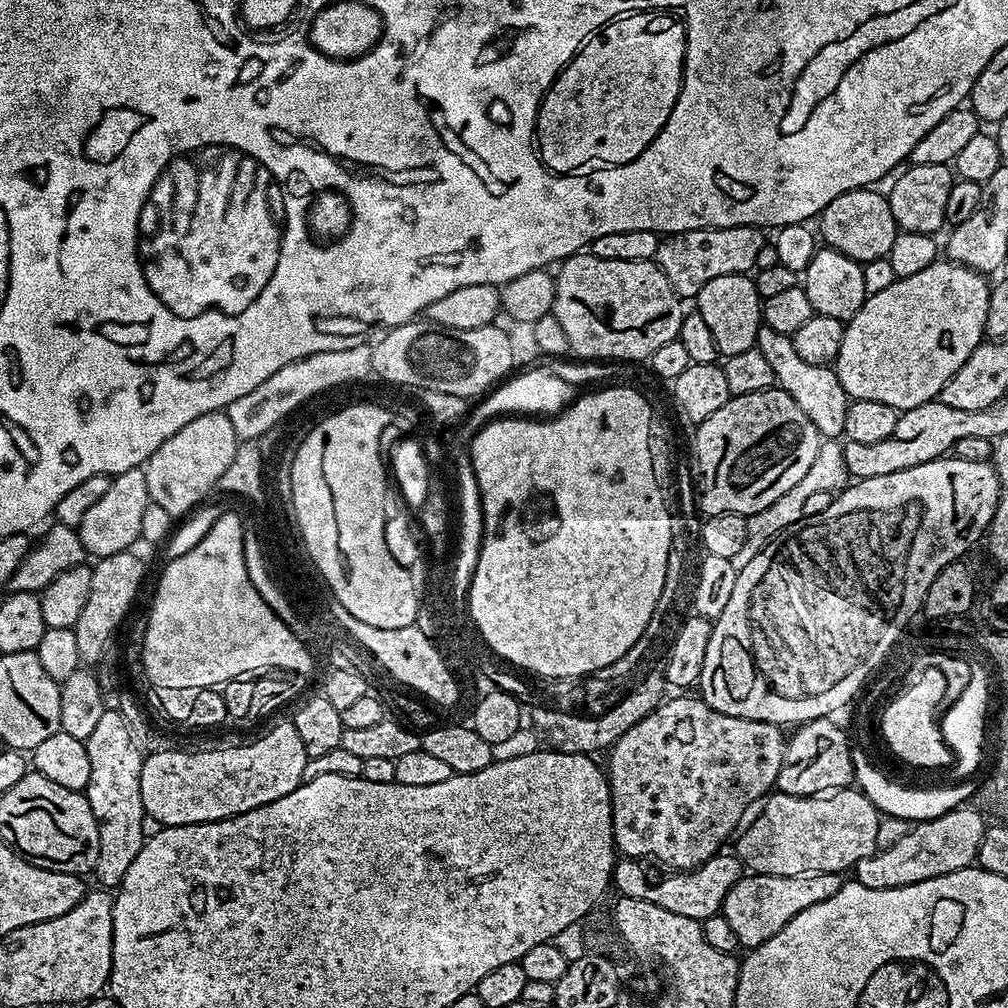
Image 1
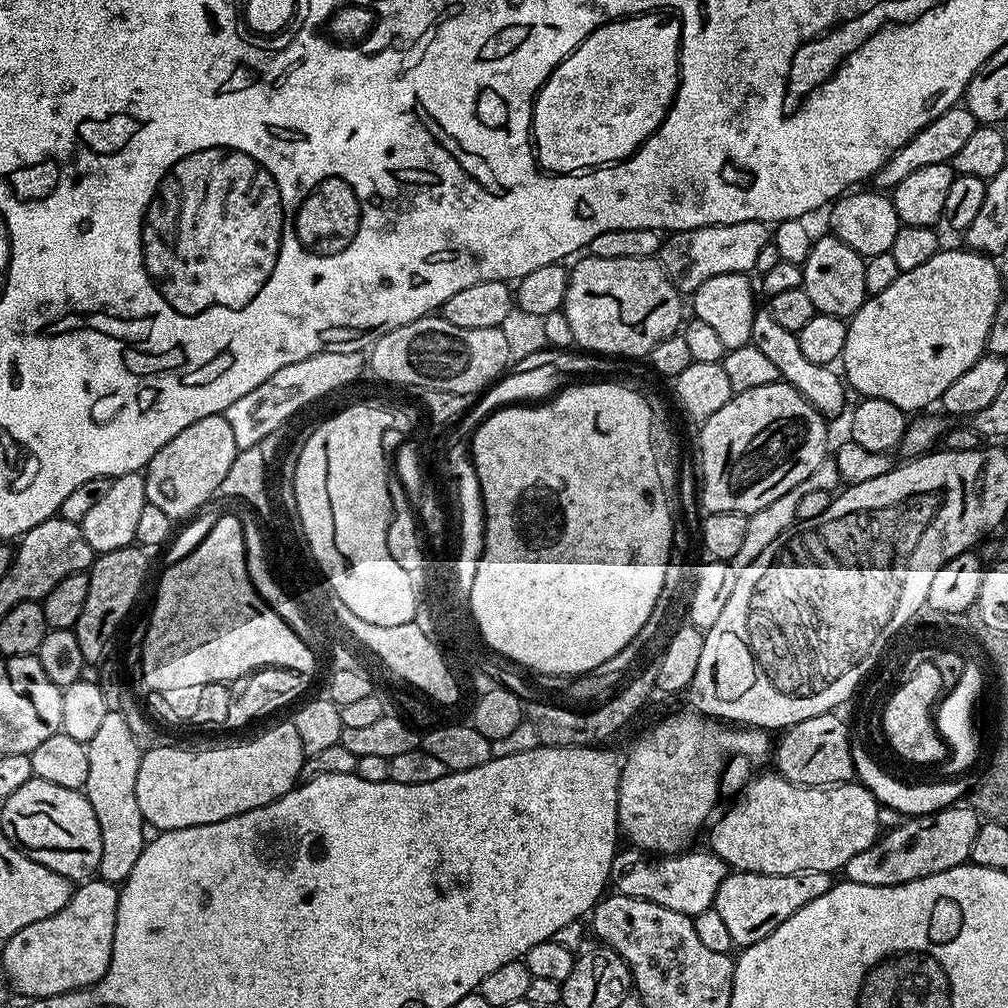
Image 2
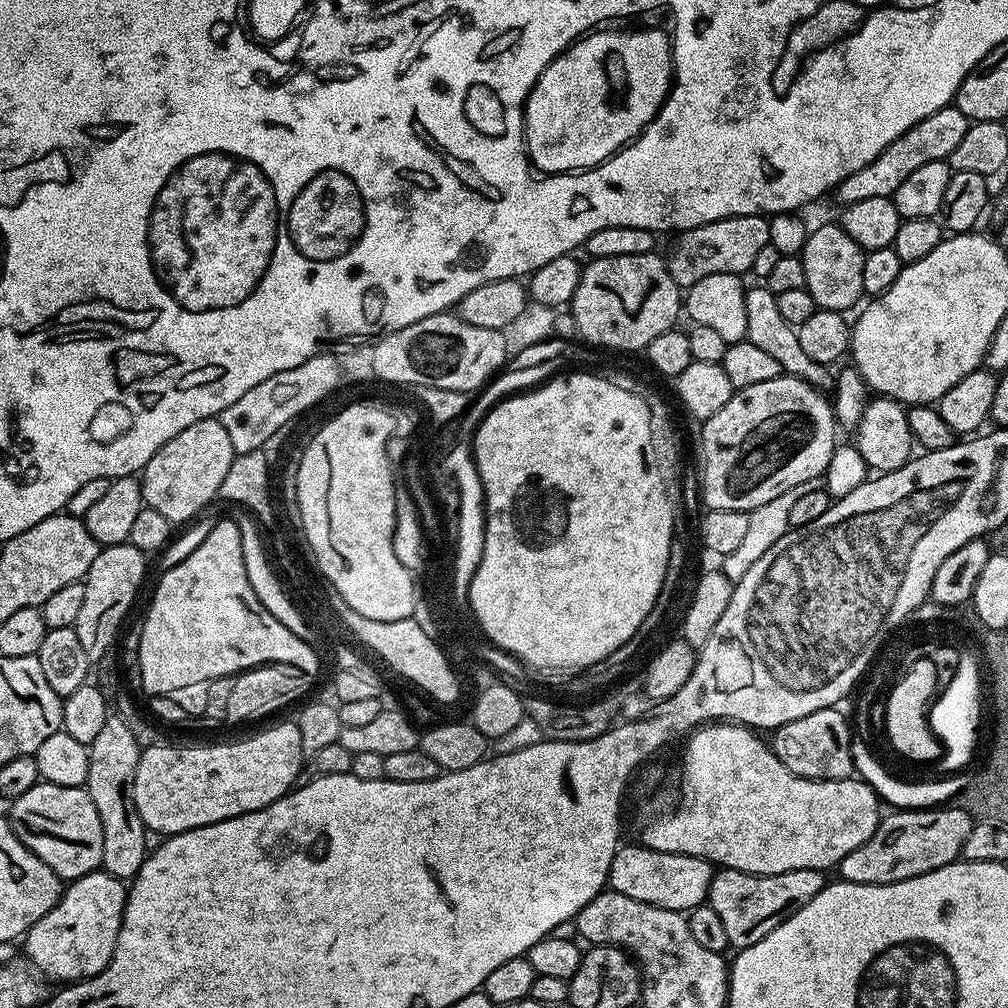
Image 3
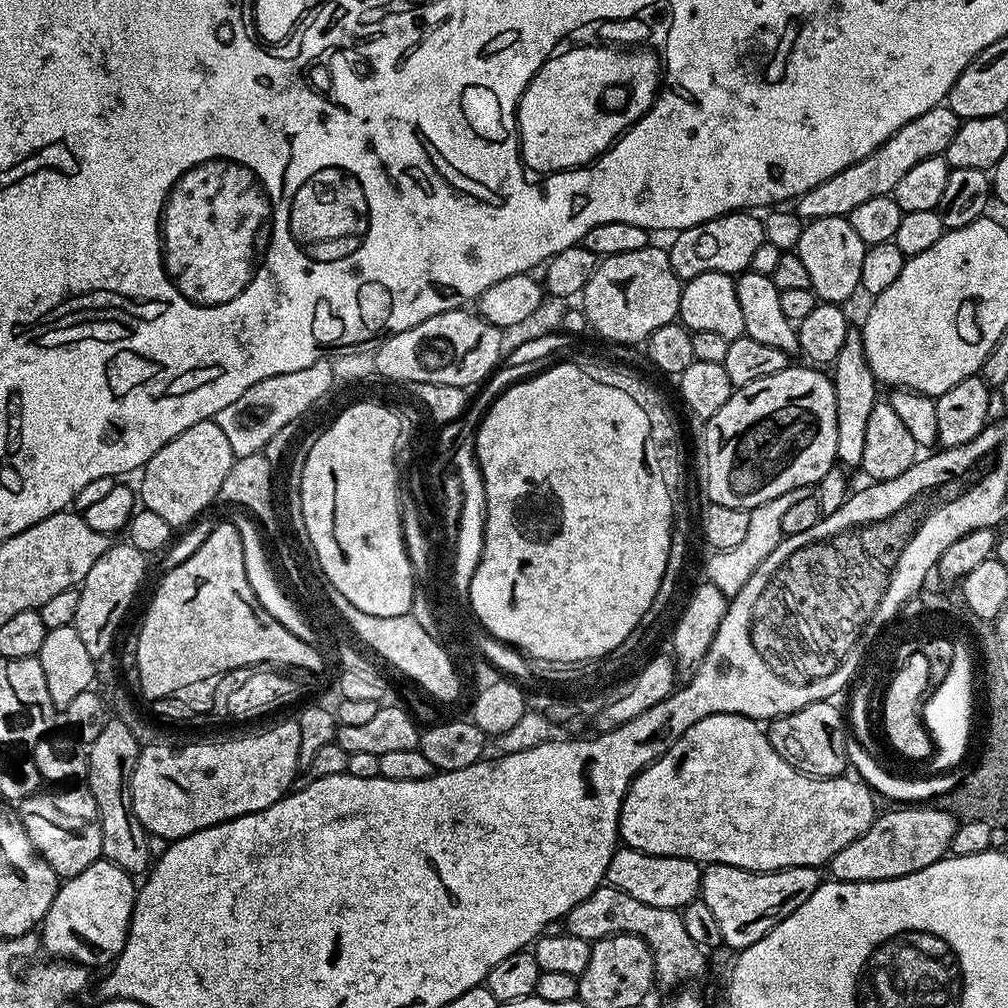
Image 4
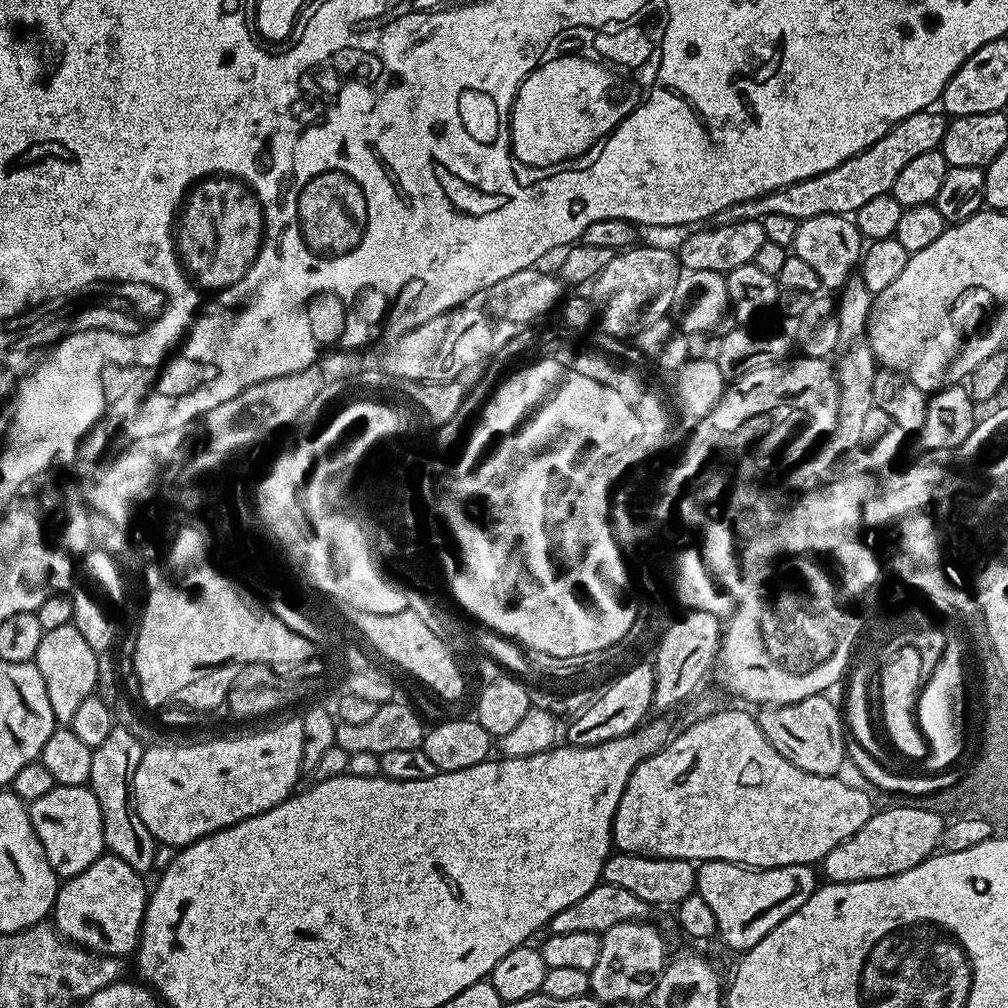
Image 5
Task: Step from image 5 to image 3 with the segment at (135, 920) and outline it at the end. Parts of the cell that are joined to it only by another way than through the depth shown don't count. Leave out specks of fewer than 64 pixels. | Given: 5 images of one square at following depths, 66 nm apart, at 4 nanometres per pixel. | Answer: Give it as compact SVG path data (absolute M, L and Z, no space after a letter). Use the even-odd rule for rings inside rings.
M97 870L71 881L60 900L22 937L22 951L49 981L75 982L98 975L110 962L128 901L125 881Z

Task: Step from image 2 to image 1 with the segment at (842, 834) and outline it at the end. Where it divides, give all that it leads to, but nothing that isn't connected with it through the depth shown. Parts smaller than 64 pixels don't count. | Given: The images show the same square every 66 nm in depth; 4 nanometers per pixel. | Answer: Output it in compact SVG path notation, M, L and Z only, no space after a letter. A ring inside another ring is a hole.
M855 787L841 788L823 796L791 796L776 790L763 801L762 807L764 809L753 818L752 825L748 829L745 827L734 840L735 855L740 857L745 869L753 873L762 876L789 876L807 872L844 874L847 868L848 871L855 869L862 858L878 851L876 839L880 836L881 813L870 802L870 798Z

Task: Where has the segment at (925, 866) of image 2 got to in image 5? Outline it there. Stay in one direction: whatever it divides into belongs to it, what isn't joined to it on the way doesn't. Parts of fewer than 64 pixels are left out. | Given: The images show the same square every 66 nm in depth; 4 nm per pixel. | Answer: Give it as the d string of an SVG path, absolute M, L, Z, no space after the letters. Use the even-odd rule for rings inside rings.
M897 806L897 808L888 808L885 812L873 811L866 826L862 826L862 830L858 830L853 836L846 838L838 846L834 846L834 850L830 850L830 854L826 854L826 858L822 862L823 879L834 884L853 884L863 880L902 874L906 870L914 870L914 866L921 864L940 848L940 839L946 823L945 817L940 816L942 815L939 811L931 808Z

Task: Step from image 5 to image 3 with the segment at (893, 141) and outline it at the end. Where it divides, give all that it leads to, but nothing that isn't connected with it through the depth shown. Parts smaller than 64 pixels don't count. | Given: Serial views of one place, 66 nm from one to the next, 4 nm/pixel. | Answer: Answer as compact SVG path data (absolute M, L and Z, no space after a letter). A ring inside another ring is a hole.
M954 104L935 111L902 134L901 138L896 138L870 165L856 171L850 178L844 179L834 190L834 197L836 196L844 206L867 198L890 198L894 190L906 180L907 175L919 167L928 162L949 159L960 145L970 125L971 121L968 121Z

